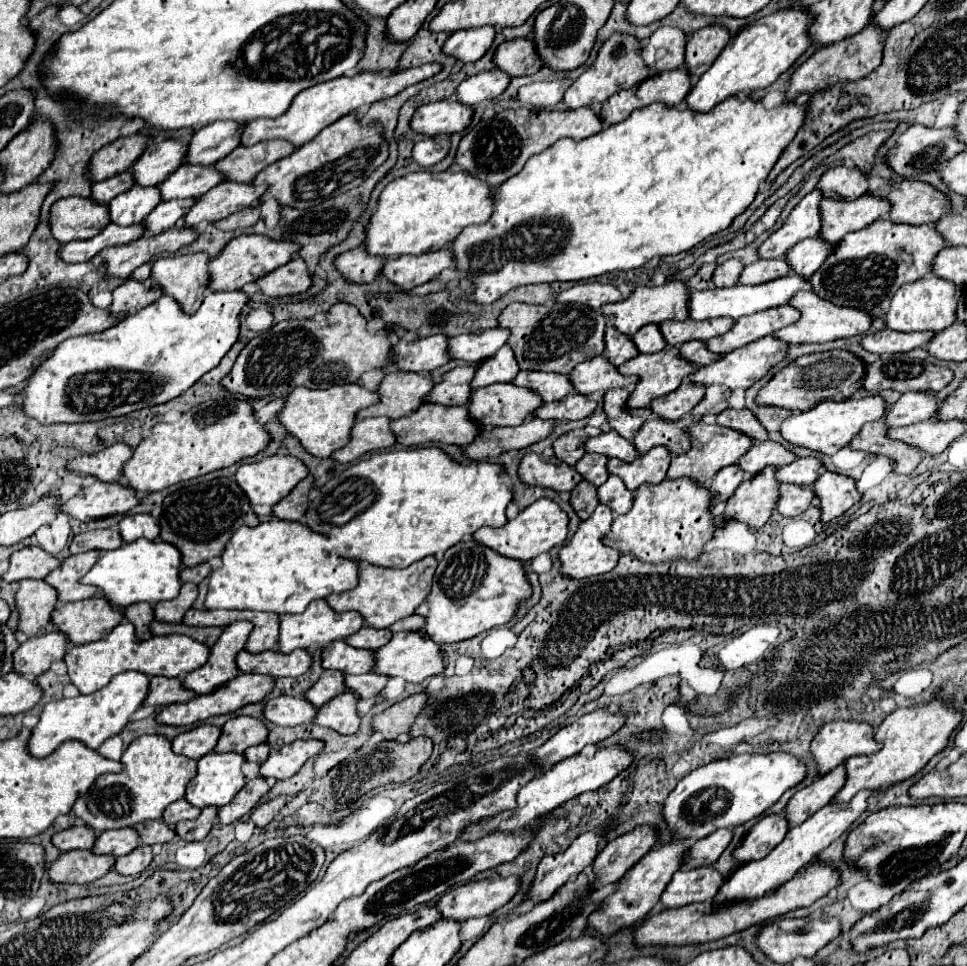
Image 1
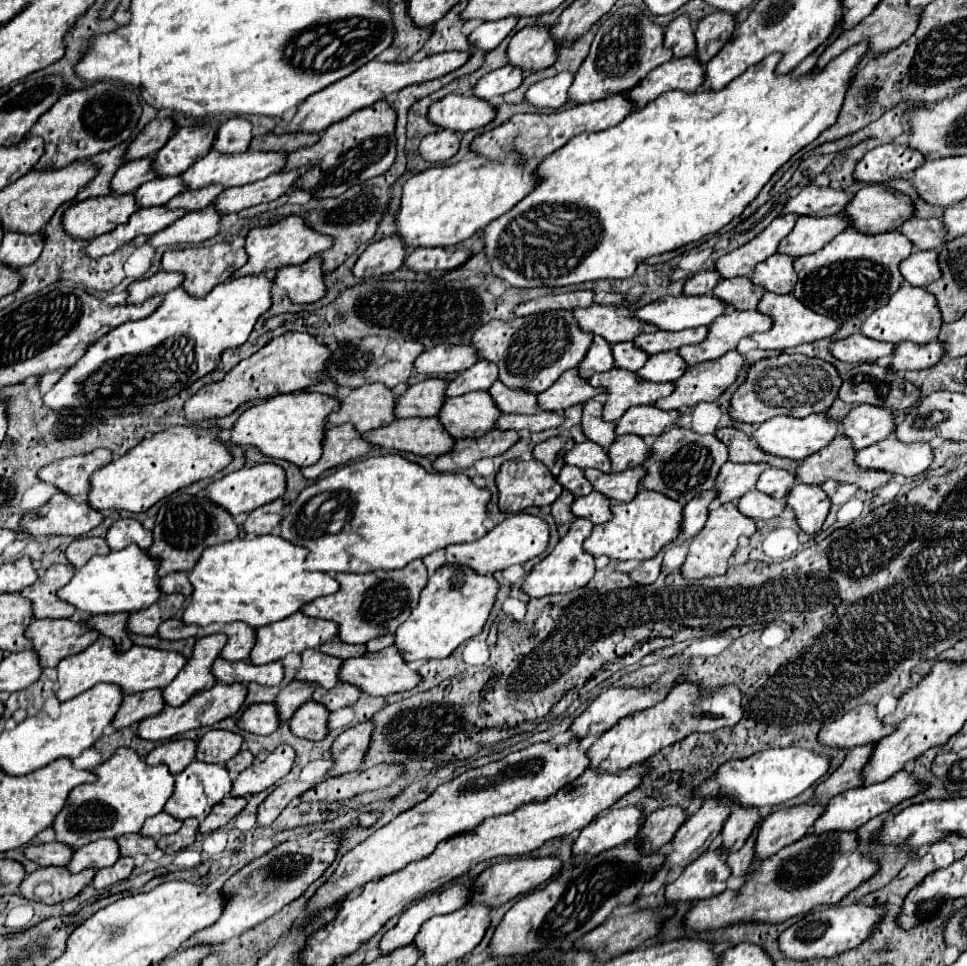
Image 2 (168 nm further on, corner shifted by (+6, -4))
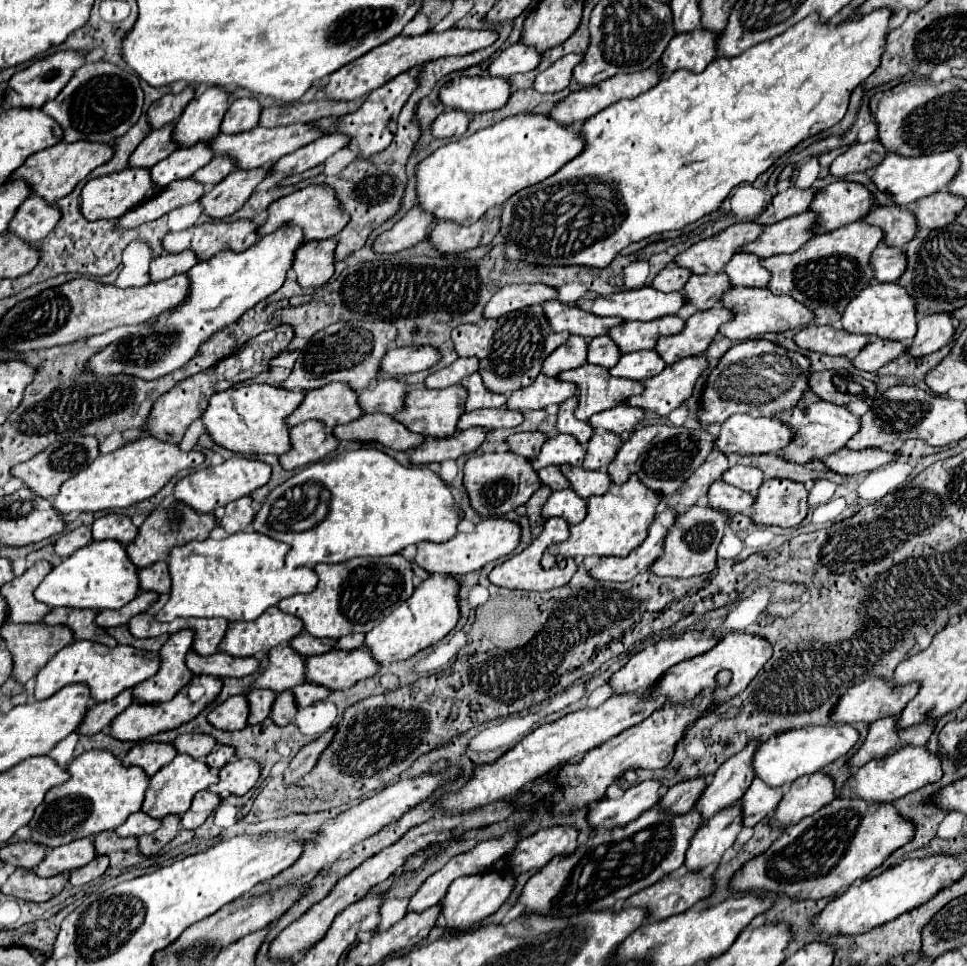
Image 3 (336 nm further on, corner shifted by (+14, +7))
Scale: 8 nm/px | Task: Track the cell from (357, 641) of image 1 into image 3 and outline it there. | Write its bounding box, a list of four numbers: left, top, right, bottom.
[290,633,334,657]

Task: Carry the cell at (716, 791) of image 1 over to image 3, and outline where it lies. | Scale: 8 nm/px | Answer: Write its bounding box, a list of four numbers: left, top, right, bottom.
[754,723,860,787]

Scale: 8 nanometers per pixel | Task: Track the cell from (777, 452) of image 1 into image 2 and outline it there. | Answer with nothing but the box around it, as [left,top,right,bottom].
[716,462,770,502]

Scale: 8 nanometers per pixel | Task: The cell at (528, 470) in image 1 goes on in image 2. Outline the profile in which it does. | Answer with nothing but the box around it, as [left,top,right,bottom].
[496,460,562,514]

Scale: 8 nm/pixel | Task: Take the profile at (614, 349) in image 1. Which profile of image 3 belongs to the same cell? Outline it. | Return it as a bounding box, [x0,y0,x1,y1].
[542,335,586,377]

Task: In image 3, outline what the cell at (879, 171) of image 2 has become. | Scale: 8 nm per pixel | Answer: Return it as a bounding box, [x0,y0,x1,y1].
[830,141,886,177]

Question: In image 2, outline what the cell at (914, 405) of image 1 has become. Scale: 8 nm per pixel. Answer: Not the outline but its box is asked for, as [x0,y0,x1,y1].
[842,406,894,450]

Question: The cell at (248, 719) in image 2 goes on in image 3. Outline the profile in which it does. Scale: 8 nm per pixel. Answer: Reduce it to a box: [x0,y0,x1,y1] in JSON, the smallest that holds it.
[208,695,248,731]

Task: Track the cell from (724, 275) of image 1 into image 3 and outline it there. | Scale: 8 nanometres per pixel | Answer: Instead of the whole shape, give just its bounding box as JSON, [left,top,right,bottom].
[650,265,692,293]

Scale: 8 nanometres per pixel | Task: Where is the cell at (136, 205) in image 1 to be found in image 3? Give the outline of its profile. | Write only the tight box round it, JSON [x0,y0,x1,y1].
[152,141,214,187]

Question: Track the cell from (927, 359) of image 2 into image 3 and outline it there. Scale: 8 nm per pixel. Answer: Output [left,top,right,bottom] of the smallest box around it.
[852,337,906,371]

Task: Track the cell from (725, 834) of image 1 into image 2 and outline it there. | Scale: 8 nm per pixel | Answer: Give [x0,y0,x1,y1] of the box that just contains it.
[722,808,762,852]

